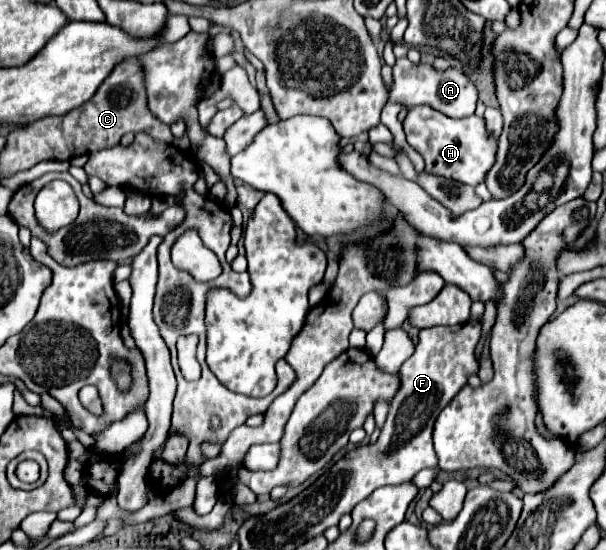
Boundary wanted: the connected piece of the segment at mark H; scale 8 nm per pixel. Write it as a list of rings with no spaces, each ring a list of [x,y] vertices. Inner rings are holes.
[[[414,106],[404,120],[404,132],[408,144],[422,154],[428,174],[478,186],[496,162],[498,140],[486,130],[486,120],[476,114],[466,118],[450,118],[430,106]]]

